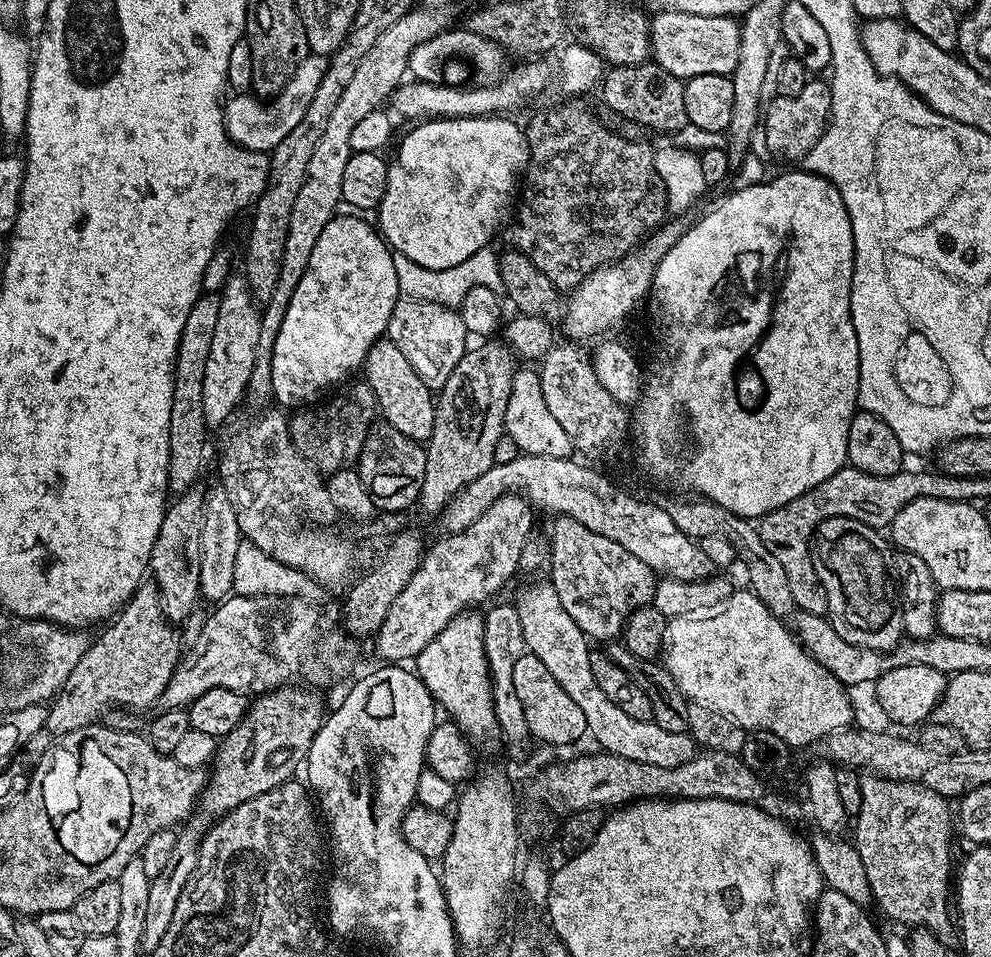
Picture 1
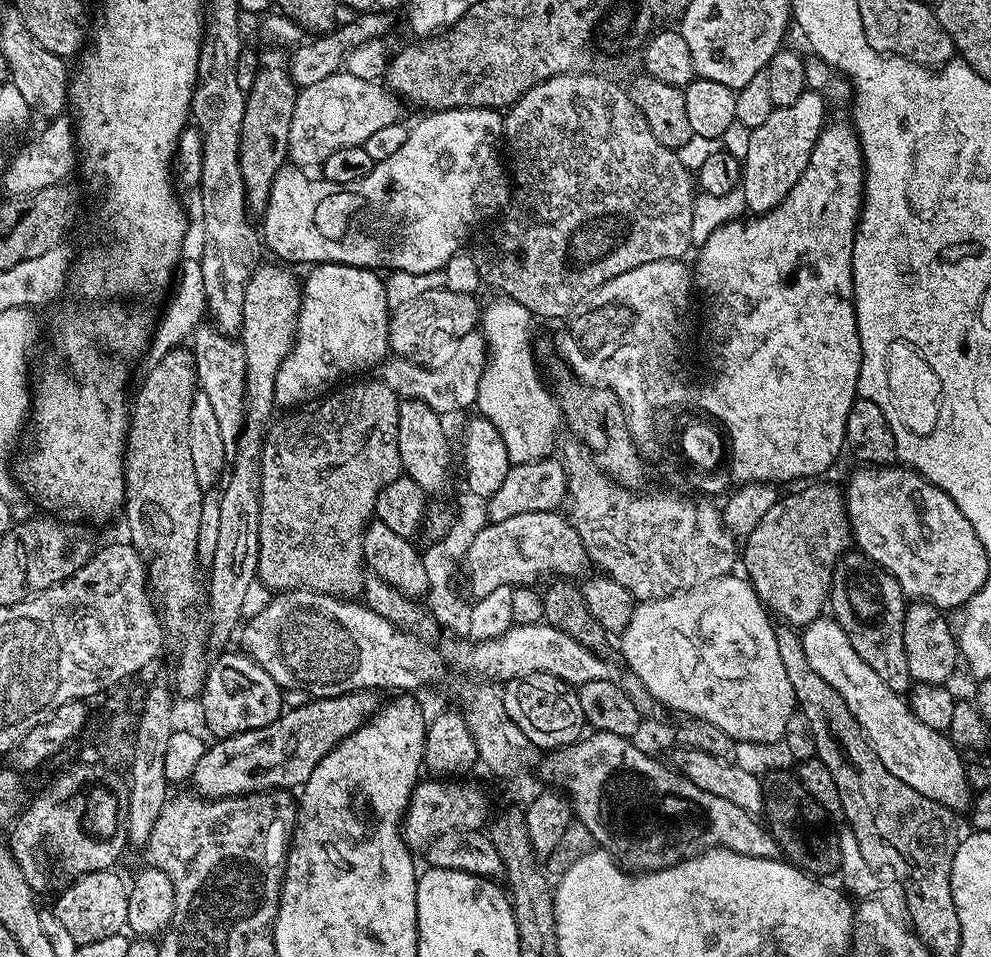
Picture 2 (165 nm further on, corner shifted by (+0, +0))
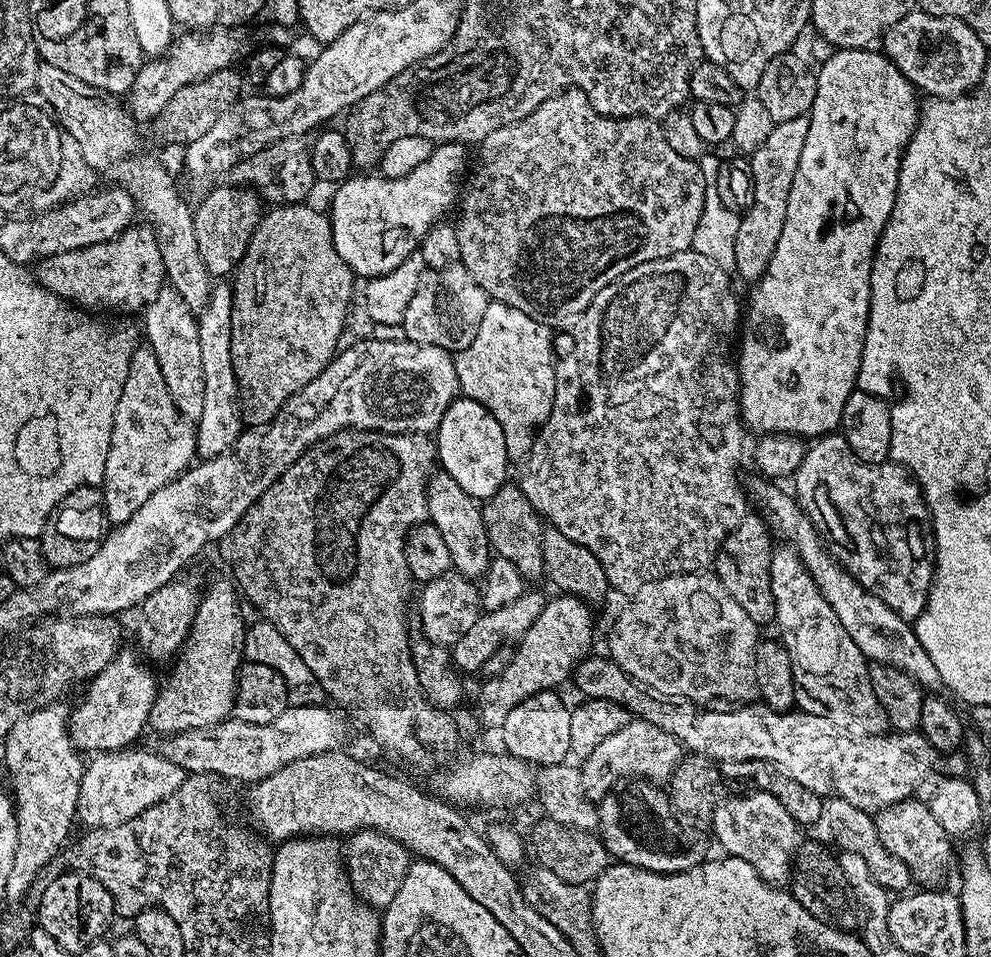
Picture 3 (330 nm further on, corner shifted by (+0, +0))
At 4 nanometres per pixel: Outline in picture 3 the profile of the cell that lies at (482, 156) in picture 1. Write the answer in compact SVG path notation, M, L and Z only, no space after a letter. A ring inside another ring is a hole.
M460 142L436 144L430 158L426 158L426 162L410 170L410 174L403 178L389 180L379 174L353 174L333 191L337 192L332 196L332 212L330 211L332 241L338 250L338 258L342 258L346 266L350 266L352 273L357 277L364 276L363 278L390 274L390 270L402 266L402 262L406 262L406 258L410 258L419 249L428 231L441 223L451 208L453 211L461 195L462 181L466 176L464 151L465 145Z

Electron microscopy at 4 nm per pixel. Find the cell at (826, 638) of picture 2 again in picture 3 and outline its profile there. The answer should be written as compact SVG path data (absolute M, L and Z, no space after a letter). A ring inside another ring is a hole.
M791 546L780 547L773 551L770 562L770 586L776 607L774 624L775 627L780 627L779 639L790 654L792 673L796 683L796 704L799 711L826 718L830 722L834 722L834 726L838 726L849 736L885 735L889 731L890 725L886 718L886 710L882 710L868 677L869 661L859 652L853 639L846 634L845 627L835 617L829 602L826 602L822 594L819 593L814 578L807 572L796 549Z

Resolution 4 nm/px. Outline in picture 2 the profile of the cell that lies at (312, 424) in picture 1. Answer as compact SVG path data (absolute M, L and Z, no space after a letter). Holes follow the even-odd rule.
M360 378L357 384L345 383L345 388L337 387L335 390L329 391L319 402L313 403L311 406L305 407L303 410L292 410L284 417L273 419L267 425L262 447L260 449L260 557L258 558L258 570L256 571L259 583L263 584L265 588L271 590L273 593L288 592L291 588L309 588L315 592L324 592L328 596L335 596L337 598L356 598L365 591L366 585L366 564L364 559L364 532L368 529L370 521L373 519L376 510L376 499L382 489L390 482L394 482L396 477L401 475L402 469L400 467L400 454L398 452L398 410L400 409L400 400L396 392L390 390L390 386L384 383L383 379L376 378L376 380L364 380L368 378Z

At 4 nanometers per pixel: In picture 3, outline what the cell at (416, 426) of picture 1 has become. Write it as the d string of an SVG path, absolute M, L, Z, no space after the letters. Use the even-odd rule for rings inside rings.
M443 470L433 471L428 477L428 520L446 541L453 569L461 576L483 577L488 568L490 549L481 505L476 498L466 494L454 478Z

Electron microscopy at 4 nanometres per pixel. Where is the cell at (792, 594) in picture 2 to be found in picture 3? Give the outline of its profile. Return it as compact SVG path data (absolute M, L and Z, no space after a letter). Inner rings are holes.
M749 514L738 522L738 526L724 539L724 544L716 551L714 574L730 590L730 598L750 614L757 626L771 625L776 619L774 594L770 586L770 562L774 551L774 543L768 538L770 528L762 515Z

